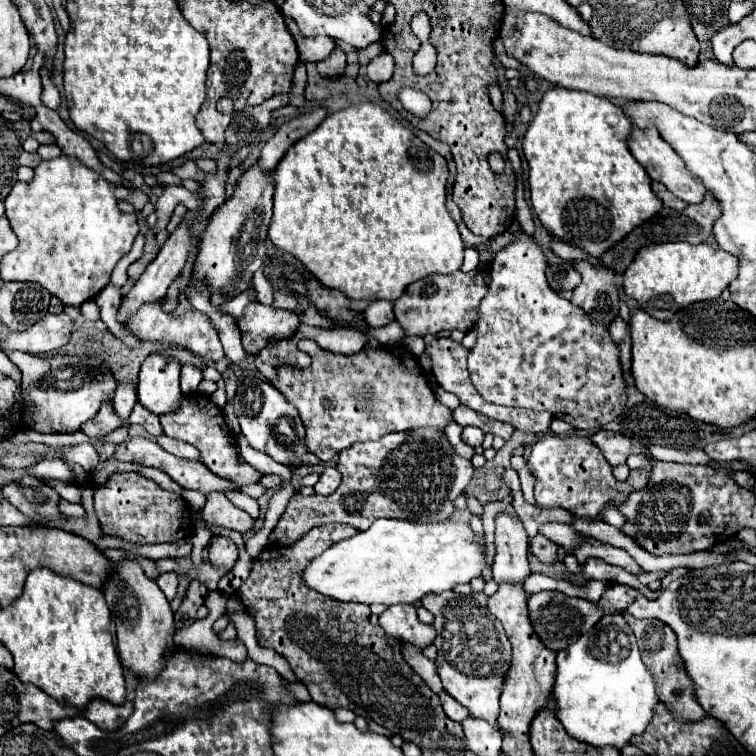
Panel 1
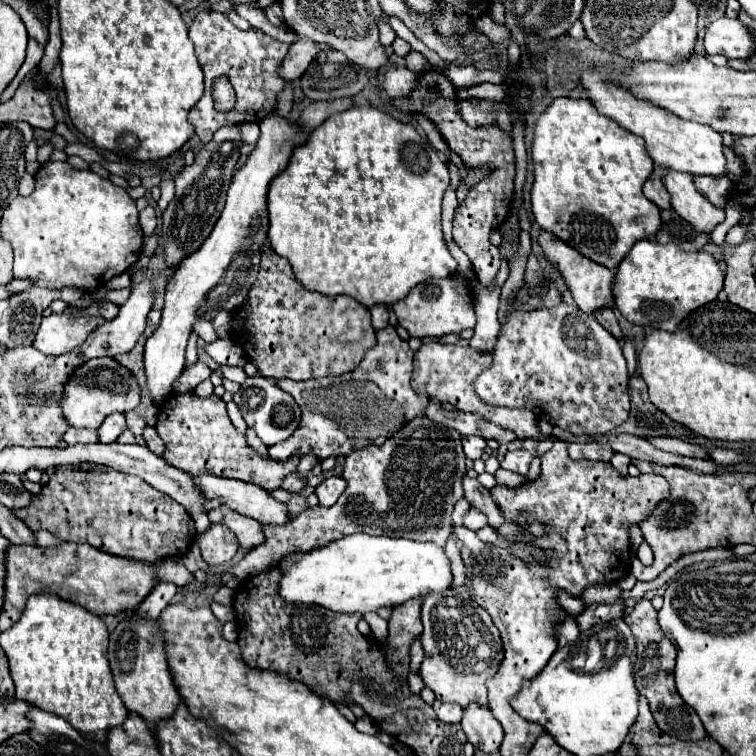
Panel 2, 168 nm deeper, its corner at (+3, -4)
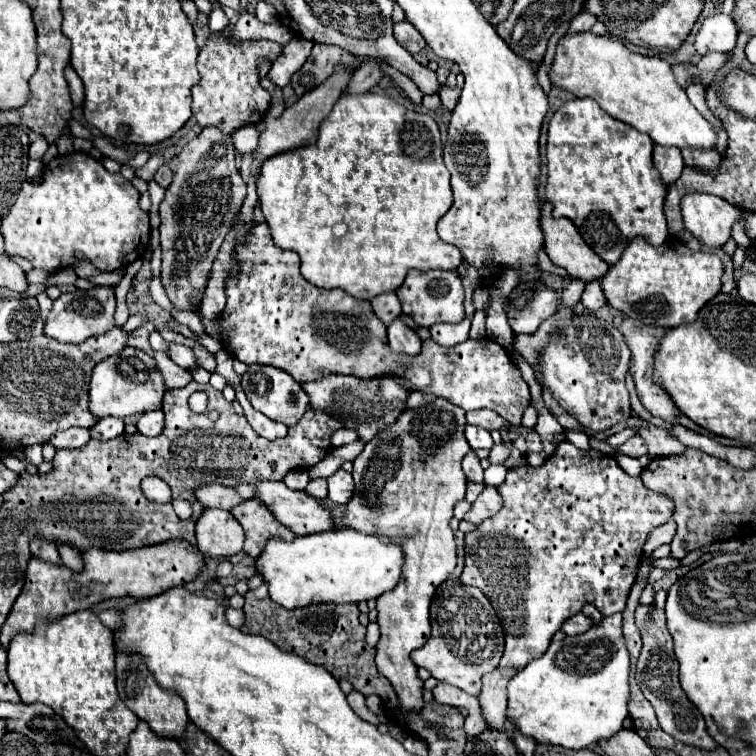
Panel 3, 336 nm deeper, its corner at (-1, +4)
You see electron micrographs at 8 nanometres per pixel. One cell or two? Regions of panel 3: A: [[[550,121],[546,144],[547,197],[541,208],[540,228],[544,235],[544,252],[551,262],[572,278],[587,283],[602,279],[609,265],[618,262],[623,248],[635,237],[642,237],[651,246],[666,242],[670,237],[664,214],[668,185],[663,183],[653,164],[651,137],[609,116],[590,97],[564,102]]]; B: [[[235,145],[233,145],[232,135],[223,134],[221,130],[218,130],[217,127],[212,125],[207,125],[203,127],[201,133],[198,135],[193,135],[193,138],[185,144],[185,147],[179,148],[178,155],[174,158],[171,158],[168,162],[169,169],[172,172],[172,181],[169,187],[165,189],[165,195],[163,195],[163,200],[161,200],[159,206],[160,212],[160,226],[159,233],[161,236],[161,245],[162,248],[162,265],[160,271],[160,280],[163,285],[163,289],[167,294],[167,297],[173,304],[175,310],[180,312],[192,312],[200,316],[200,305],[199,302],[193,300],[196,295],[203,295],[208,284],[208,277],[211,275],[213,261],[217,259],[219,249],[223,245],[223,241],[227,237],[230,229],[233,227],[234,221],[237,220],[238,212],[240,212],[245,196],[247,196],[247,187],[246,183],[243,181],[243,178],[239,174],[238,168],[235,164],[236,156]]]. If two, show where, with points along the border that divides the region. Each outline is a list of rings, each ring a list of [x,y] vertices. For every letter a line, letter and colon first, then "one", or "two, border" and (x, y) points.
A: two, border (546, 201), (552, 204), (552, 214), (555, 217), (568, 217), (583, 240), (609, 264)
B: one

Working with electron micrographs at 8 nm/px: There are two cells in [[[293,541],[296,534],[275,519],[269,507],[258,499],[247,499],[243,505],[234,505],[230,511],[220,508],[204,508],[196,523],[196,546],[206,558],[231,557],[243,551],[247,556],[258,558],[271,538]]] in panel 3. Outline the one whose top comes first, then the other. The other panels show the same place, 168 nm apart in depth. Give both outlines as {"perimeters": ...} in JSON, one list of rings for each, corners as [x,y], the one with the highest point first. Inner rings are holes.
{"perimeters":[[[[247,499],[243,505],[234,505],[230,510],[245,532],[242,551],[247,556],[258,558],[266,543],[277,537],[284,541],[293,541],[296,534],[275,519],[269,507],[258,499]]],[[[204,508],[196,523],[196,546],[206,558],[231,557],[241,552],[245,532],[230,511]]]]}

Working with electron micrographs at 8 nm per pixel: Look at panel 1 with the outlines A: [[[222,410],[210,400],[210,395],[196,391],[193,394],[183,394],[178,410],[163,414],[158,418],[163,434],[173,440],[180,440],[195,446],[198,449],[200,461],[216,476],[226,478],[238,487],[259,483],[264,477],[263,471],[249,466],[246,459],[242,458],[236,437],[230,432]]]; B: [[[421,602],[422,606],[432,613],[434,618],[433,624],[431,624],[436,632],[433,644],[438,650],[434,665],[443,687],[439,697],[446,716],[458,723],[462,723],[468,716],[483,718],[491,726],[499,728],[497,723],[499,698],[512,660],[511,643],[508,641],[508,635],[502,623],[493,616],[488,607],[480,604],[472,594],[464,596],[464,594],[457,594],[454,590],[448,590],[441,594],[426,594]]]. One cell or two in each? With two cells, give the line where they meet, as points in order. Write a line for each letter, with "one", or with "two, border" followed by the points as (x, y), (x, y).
A: one
B: two, border (442, 689), (459, 701), (468, 710), (470, 715)

